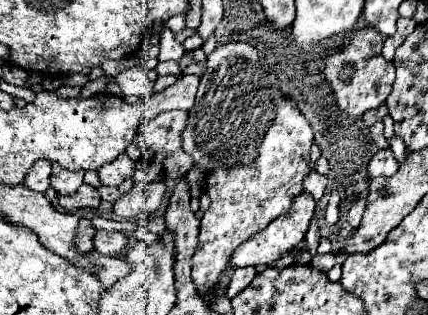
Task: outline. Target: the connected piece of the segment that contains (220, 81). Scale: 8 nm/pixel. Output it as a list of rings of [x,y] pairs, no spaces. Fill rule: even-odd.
[[[232,41],[218,45],[208,55],[208,69],[200,79],[194,107],[188,111],[188,123],[184,127],[184,151],[192,155],[194,165],[208,173],[208,195],[212,199],[210,209],[202,217],[198,247],[192,255],[192,279],[202,297],[218,281],[226,269],[234,249],[262,231],[278,215],[290,211],[292,199],[302,191],[302,181],[310,171],[310,147],[314,133],[308,119],[298,105],[280,89],[282,75],[274,73],[264,53],[244,41]]]

